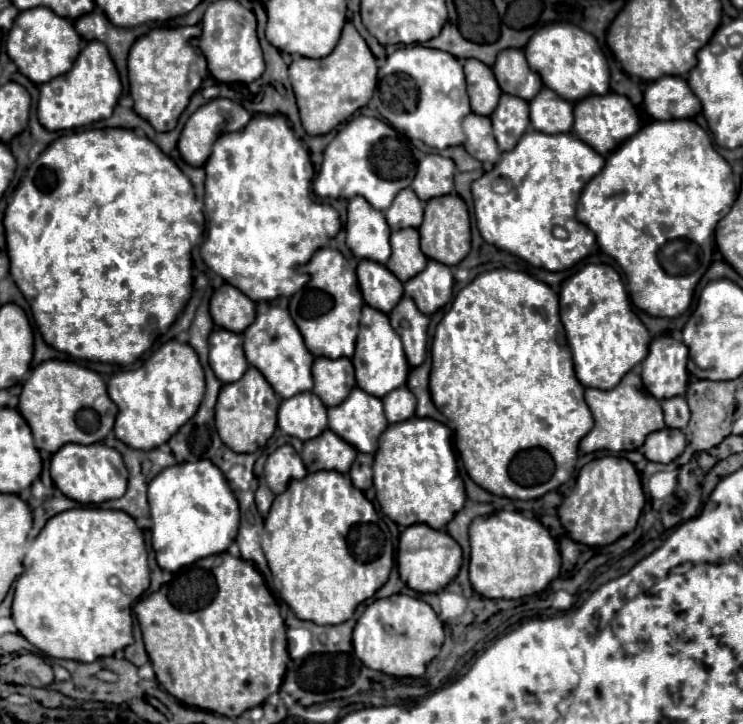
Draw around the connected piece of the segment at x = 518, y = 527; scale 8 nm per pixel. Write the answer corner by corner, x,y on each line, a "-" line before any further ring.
495,511
487,517
477,517
469,527
471,541
471,559
469,559
469,579
477,593
487,599
519,599
543,591
557,575
561,567
561,557
557,543
551,539
547,527
537,519
525,517
519,511

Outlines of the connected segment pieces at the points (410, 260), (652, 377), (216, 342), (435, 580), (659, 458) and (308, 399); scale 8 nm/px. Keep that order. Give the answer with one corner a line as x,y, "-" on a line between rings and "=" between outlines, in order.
401,229
391,233
391,247
393,255
389,257
387,269
401,279
401,283
409,281
413,275
425,269
425,255
419,249
419,235
417,229
=
669,335
651,341
649,355
641,363
641,377
655,399
685,395
689,377
687,355
687,347
=
215,329
209,337
209,365
215,373
215,377
221,383
233,383
241,379
241,375
247,371
247,359
243,353
243,339
241,335
227,331
227,329
=
411,525
399,537
397,551
399,575
407,583
407,587
417,593
437,593
439,589
445,589
447,583
457,577
461,563
463,551
459,543
445,531
431,529
429,525
=
661,429
655,431
653,435
649,435
649,439
643,445
643,455
649,461
657,461
657,463
671,463
673,459
677,459
685,449
685,435
683,431
677,429
=
311,391
297,393
291,399
281,401
277,425
287,435
301,441
315,439
317,435
321,435
321,431
327,429
327,409

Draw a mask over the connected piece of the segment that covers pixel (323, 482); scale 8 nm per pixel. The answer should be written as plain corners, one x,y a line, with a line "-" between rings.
331,470
308,473
305,479
291,483
289,491
277,495
264,520
260,541
269,567
269,577
261,573
266,585
277,599
291,607
297,619
313,621
315,625
339,625
351,619
357,605
373,597
375,591
387,583
395,562
389,531
377,521
373,505
353,487
349,473

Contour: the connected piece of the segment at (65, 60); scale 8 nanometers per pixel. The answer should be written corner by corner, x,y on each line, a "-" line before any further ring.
47,7
21,11
7,39
9,57
15,61
17,69
37,85
47,83
49,79
55,79
59,75
65,75
65,71
73,67
79,51
81,51
81,37
77,35
73,23
61,19
59,15
53,15
53,11
49,11

